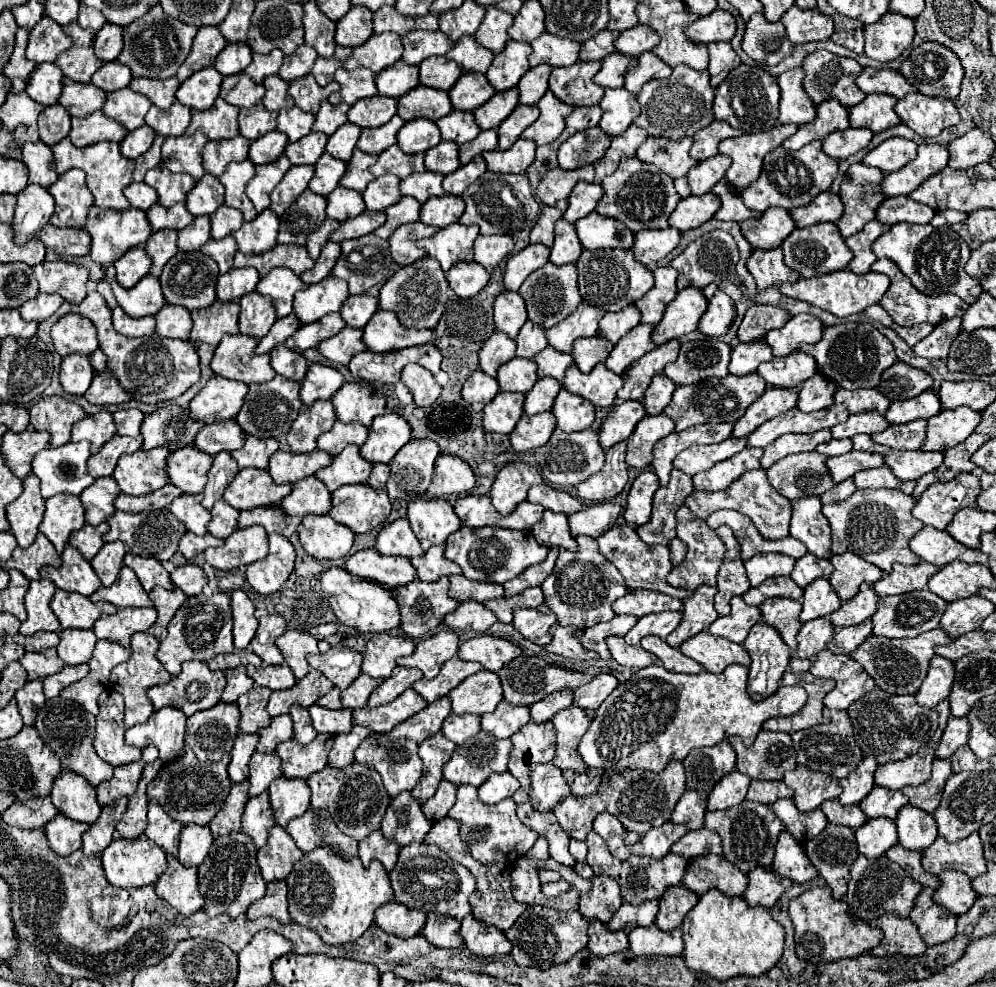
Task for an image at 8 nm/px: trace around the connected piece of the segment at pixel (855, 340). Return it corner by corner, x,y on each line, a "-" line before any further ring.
840,323
824,329
822,341
816,345
800,345
800,351
812,355
818,371
842,389
878,387
884,369
896,363
894,345
870,323

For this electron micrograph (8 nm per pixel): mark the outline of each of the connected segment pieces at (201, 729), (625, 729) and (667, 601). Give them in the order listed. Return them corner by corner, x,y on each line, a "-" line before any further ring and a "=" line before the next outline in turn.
216,703
216,707
206,709
206,711
198,711
196,715
188,717
188,725
186,725
186,743
192,747
192,751
196,753
196,757
200,761
220,761
224,753
232,751
236,733
238,733
238,721
240,721
240,711
236,707
236,703
=
648,665
638,673
634,673
628,681
620,683
610,693
610,697
600,705
600,709
596,711
596,719
592,721
592,725
600,725
600,727
590,731
584,737
584,741
580,741
578,753
584,757
584,761
590,767
602,767
604,771
648,769
660,773
672,759
682,761
692,749
716,745
732,735
742,737
742,741
750,745
756,739
758,731
762,729
764,721
772,717
794,715
804,707
808,699
804,687
792,685
792,687
780,687
776,695
770,695
762,701
754,701
746,691
746,683
748,683
748,669
744,665
730,665
720,675
710,671
702,671
698,675
680,675
680,673
670,673
660,665
=
630,591
624,597
616,599
614,603
616,615
626,613
644,617
648,613
662,613
662,611
682,611
682,601
654,591

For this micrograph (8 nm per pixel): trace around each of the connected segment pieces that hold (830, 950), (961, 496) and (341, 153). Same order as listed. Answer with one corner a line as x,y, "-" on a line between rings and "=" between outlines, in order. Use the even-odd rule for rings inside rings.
814,887
794,897
788,905
796,927
796,953
810,963
828,963
844,957
858,957
872,951
882,941
882,931
856,919
844,901
836,901
828,887
=
972,473
956,475
952,481
932,483
916,501
912,515
924,525
934,529
946,529
958,509
976,503
980,493
980,481
=
344,123
334,135
328,137
328,145
326,145
326,151
330,155
334,155
336,159
342,159
342,161
350,161
352,157
352,151
356,147
356,141
360,137
360,127
358,125
352,125
352,123

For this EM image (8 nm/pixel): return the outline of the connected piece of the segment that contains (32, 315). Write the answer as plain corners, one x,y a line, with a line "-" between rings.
40,293
38,297
26,301
22,307
20,307
20,313
26,321
44,321
48,319
60,305
64,303
64,299
58,295
58,293

